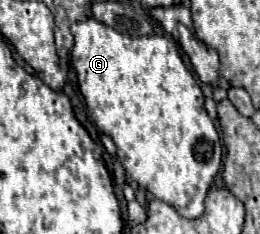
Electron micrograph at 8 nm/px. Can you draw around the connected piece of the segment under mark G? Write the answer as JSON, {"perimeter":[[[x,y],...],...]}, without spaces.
{"perimeter":[[[88,18],[86,22],[76,22],[72,26],[72,34],[74,34],[74,48],[72,48],[72,66],[78,74],[78,88],[86,100],[86,106],[88,106],[88,114],[90,118],[94,120],[94,124],[114,140],[116,144],[116,156],[118,160],[122,160],[122,166],[126,170],[126,176],[136,180],[140,186],[144,186],[148,192],[152,192],[158,200],[170,204],[180,216],[184,218],[198,218],[202,212],[204,212],[204,198],[220,170],[220,164],[222,164],[222,146],[220,146],[220,140],[218,140],[218,132],[214,128],[214,122],[208,118],[206,114],[206,108],[204,108],[204,96],[202,96],[202,90],[200,86],[196,84],[194,76],[188,72],[188,68],[184,66],[182,58],[180,58],[180,52],[178,52],[178,46],[174,40],[166,38],[166,36],[138,36],[138,38],[132,38],[132,36],[126,36],[126,34],[120,34],[116,32],[114,28],[110,26],[104,26],[102,22],[96,22],[94,18]]]}

